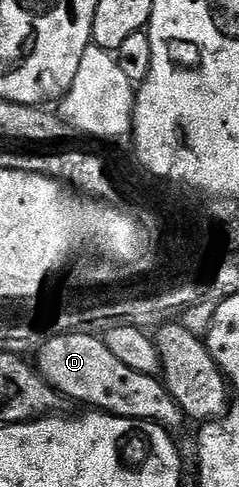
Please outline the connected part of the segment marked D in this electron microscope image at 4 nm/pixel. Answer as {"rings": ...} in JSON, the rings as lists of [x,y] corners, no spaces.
{"rings":[[[66,331],[50,335],[45,343],[36,348],[35,355],[35,370],[66,400],[86,403],[86,408],[117,415],[120,419],[144,419],[170,429],[187,423],[181,406],[173,400],[157,375],[144,375],[135,373],[135,369],[127,369],[127,365],[121,364],[112,355],[111,349],[107,349],[104,338],[96,334]]]}

